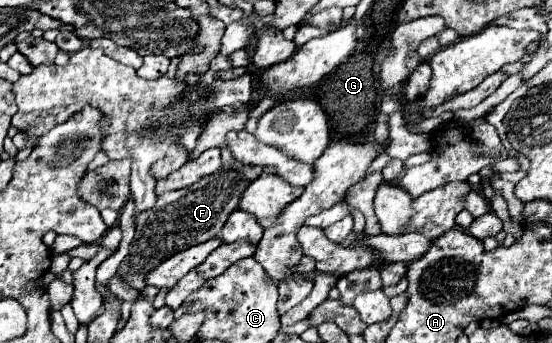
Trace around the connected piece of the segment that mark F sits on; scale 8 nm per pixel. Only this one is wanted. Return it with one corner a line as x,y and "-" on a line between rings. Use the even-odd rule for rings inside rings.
236,161
230,169
218,169
216,173
200,179
198,183
194,183
192,187
186,187
184,191
178,189
178,191
168,191
168,193
160,195
156,201
156,207
150,211
142,211
136,219
136,235
130,245
130,253
120,263
120,269
118,269
122,279
130,287
142,289
144,273
158,267
164,259
168,259
170,255
174,255
186,247
200,245
208,239
218,237
228,215
238,207
242,191
262,171
270,171
270,169
242,165

